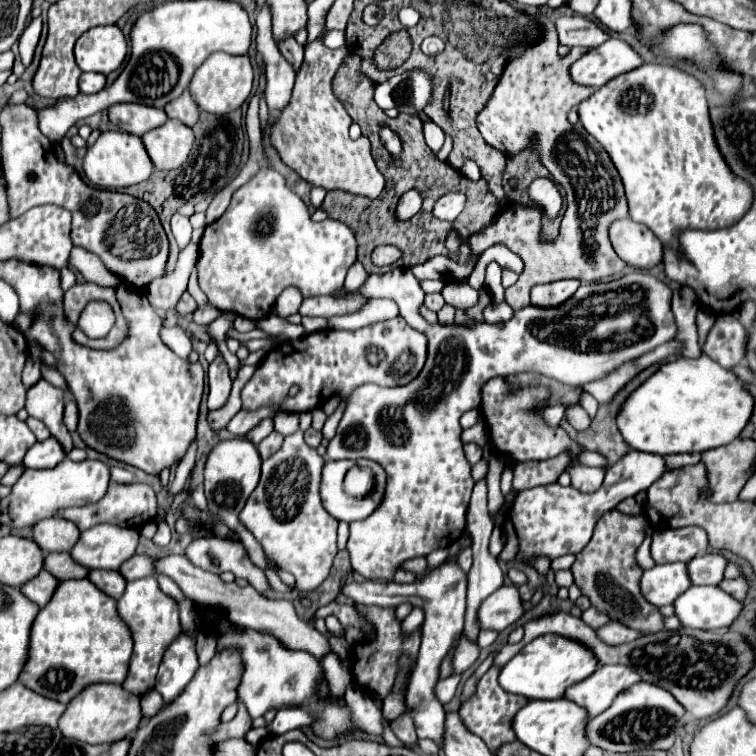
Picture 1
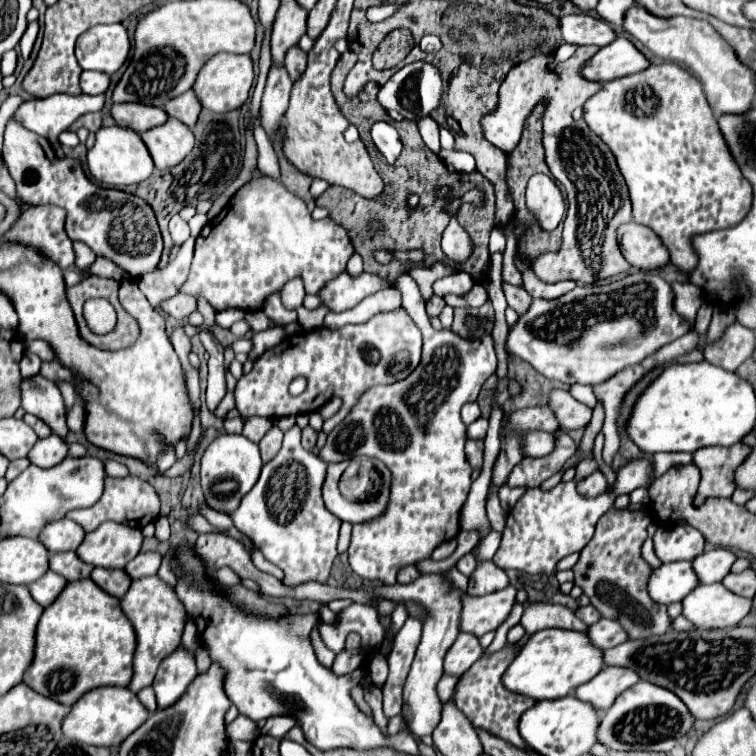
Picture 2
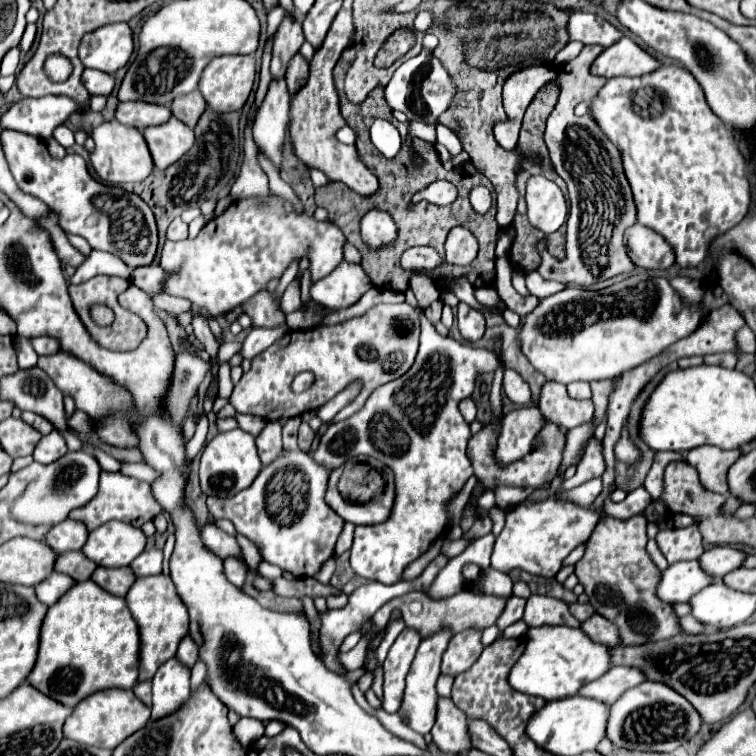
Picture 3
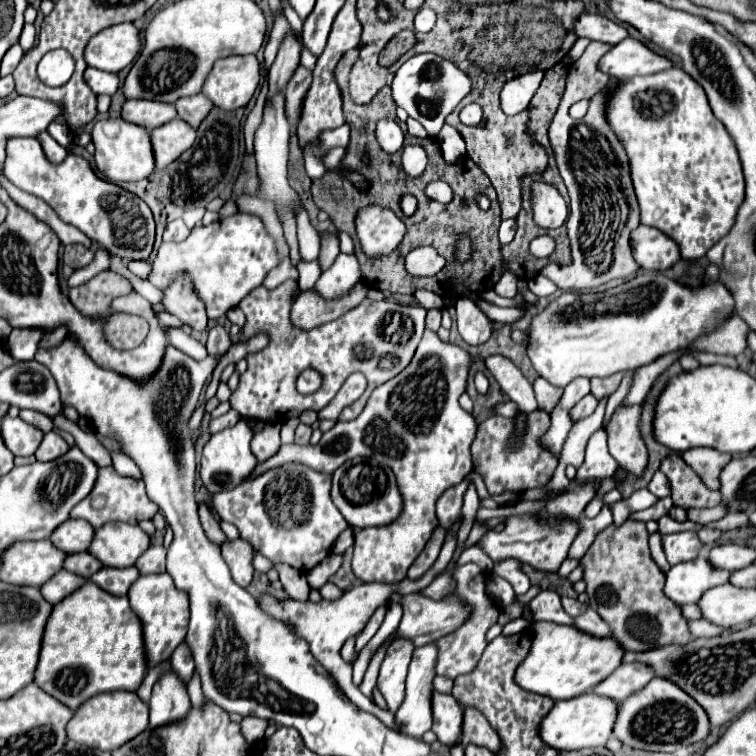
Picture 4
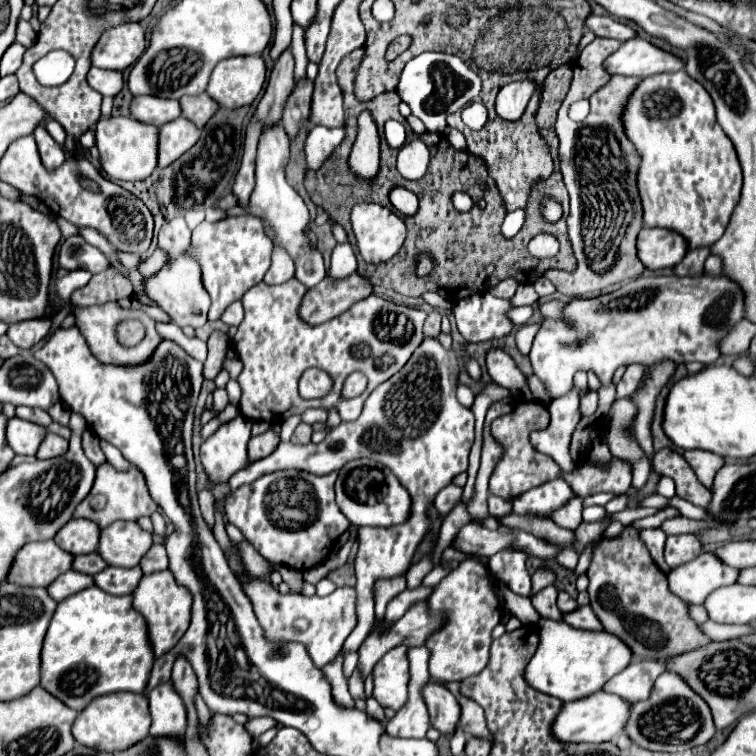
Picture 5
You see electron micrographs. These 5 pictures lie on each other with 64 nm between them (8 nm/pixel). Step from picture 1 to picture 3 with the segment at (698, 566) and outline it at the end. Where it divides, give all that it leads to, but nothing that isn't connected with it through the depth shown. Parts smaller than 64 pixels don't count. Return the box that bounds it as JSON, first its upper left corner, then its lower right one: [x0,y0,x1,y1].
[700,546,748,578]

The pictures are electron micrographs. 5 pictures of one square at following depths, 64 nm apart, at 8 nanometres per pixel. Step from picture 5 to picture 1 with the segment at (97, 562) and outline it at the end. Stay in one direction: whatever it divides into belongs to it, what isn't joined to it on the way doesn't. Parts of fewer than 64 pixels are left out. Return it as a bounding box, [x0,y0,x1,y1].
[44,552,88,580]

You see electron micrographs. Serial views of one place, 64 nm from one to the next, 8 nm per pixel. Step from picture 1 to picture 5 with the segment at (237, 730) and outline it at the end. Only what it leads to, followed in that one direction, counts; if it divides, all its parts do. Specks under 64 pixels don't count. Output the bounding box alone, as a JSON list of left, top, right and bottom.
[246,716,278,738]

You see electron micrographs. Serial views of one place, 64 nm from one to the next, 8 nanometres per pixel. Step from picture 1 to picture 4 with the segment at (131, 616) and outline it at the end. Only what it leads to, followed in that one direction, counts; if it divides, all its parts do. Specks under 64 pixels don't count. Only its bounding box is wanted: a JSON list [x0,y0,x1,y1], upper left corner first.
[128,572,188,666]

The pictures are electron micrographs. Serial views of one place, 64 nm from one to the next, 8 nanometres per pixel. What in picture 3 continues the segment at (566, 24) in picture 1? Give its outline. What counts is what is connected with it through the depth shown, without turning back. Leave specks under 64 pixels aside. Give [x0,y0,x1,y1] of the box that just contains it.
[568,12,624,48]

